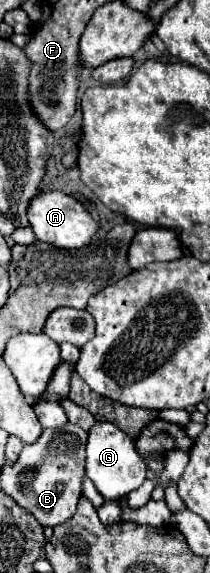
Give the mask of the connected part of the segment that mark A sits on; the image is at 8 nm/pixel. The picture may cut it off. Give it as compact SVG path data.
M47 191L47 193L33 197L29 203L27 215L29 215L29 223L35 231L35 237L39 241L51 243L61 249L81 249L81 247L89 245L93 235L99 229L97 221L87 213L87 209L79 201L75 201L73 197L69 197L61 191Z

